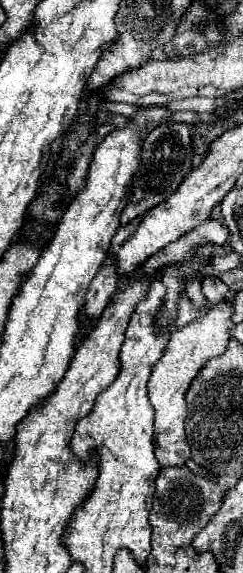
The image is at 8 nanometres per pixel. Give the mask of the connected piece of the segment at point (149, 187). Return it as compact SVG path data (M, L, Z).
M168 123L150 131L142 143L140 167L132 177L128 203L120 215L120 225L130 223L134 217L144 215L160 201L166 201L180 187L190 169L192 169L192 141L190 141L190 127L186 123Z

